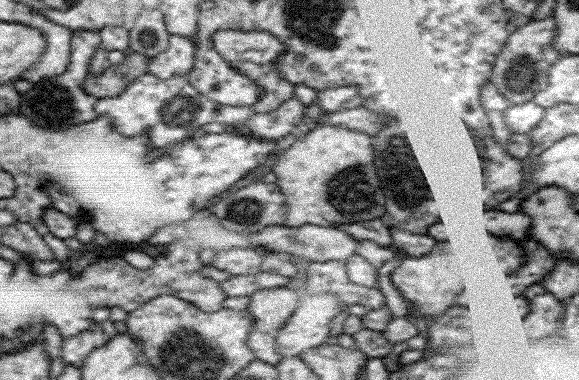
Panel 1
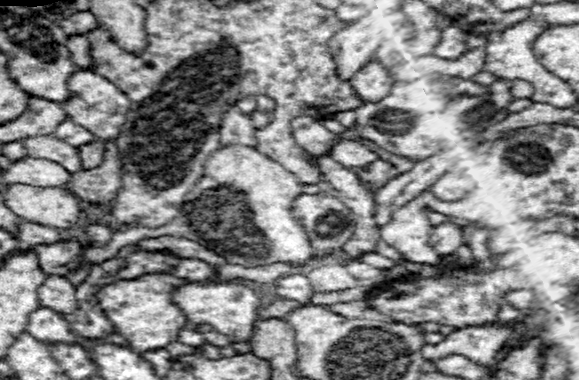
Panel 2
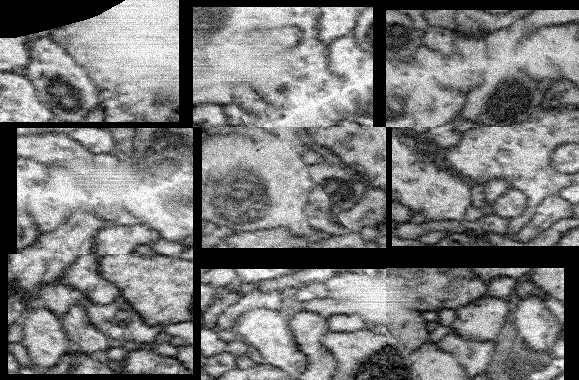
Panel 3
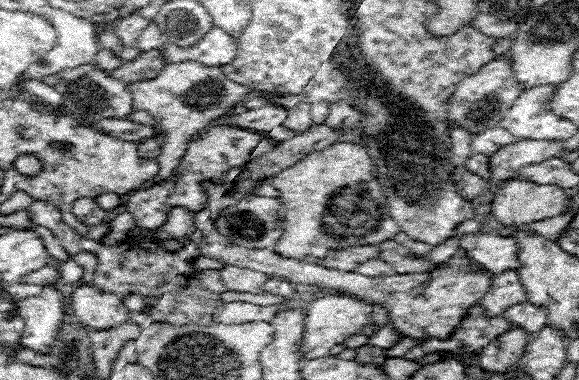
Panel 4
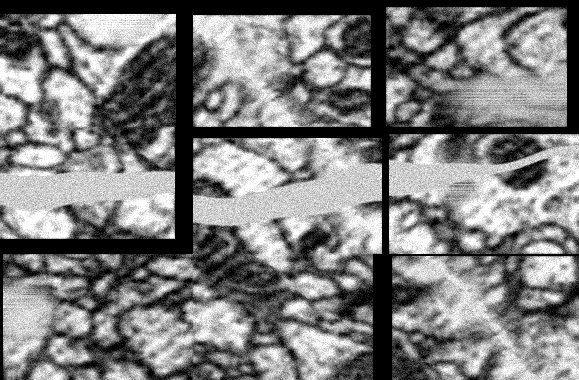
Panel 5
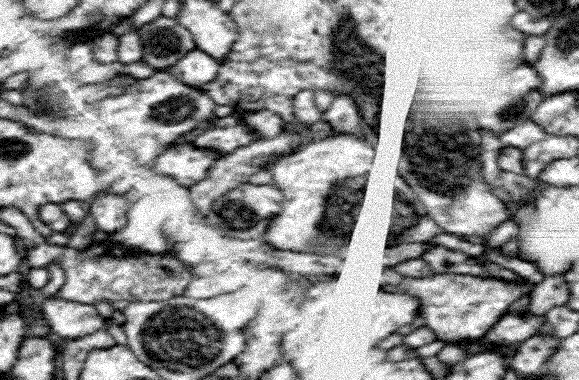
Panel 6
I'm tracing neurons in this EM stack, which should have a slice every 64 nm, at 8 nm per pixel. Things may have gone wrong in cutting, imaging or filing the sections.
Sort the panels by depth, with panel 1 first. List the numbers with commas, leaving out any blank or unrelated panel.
1, 3, 4, 6, 2, 5

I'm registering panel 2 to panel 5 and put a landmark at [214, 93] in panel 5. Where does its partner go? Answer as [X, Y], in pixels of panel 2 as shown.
[244, 102]

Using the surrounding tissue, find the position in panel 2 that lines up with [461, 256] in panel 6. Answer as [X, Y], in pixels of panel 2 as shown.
[152, 251]

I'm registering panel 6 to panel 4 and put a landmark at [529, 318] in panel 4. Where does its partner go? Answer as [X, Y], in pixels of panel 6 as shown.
[565, 315]

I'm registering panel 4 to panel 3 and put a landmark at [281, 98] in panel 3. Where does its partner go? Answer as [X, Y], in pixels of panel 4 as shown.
[279, 83]

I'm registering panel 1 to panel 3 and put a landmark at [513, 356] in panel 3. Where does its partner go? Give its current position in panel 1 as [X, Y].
[37, 358]

